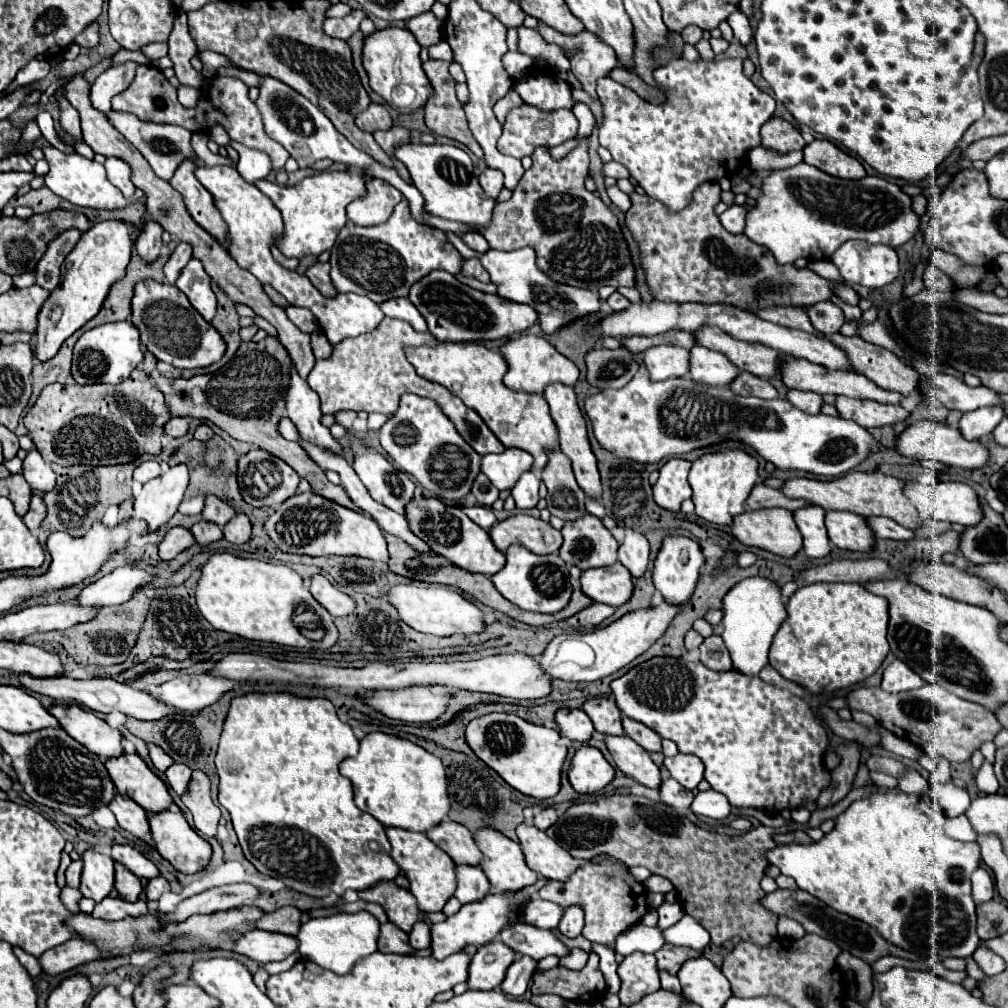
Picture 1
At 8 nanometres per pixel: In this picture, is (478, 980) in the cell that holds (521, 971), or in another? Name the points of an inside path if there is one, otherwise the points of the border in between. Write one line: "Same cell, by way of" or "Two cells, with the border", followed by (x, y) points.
Two cells, with the border (498, 988), (499, 985), (504, 981), (508, 968), (511, 967), (513, 963), (515, 963), (518, 956)

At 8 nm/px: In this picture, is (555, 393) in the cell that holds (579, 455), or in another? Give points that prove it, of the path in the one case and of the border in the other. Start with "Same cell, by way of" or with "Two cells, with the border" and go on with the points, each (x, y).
Same cell, by way of (577, 456)

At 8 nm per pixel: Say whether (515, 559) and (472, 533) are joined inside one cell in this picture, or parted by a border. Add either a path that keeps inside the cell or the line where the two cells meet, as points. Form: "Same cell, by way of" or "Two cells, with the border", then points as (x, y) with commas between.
Two cells, with the border (491, 577), (494, 574), (496, 574), (496, 572), (500, 572), (500, 570), (504, 568), (504, 553)

